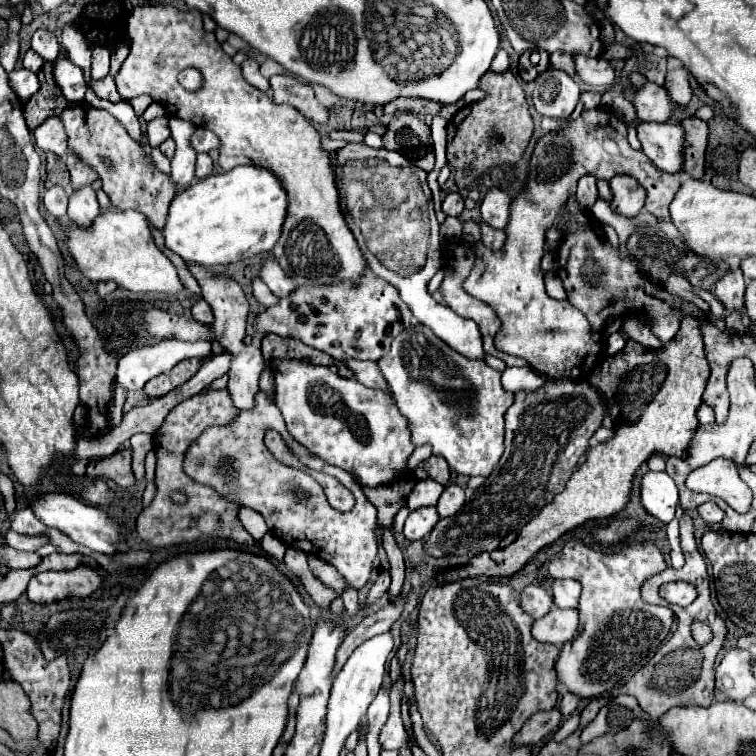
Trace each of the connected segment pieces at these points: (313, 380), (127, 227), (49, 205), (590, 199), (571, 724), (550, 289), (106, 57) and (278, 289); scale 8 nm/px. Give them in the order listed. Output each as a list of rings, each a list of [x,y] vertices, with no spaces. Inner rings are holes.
[[[278,361],[274,365],[274,379],[274,403],[286,421],[288,433],[312,455],[320,457],[330,465],[338,465],[348,473],[354,471],[358,481],[368,487],[388,485],[406,473],[406,461],[414,451],[414,445],[410,441],[408,421],[400,417],[400,411],[396,409],[390,395],[378,389],[368,389],[356,379],[344,379],[338,373],[332,373],[328,367],[310,365],[306,361]]]
[[[108,209],[96,217],[90,229],[72,225],[66,231],[66,247],[76,259],[80,271],[90,281],[116,281],[120,287],[134,293],[164,293],[178,295],[184,283],[178,277],[174,263],[156,247],[150,225],[140,211]]]
[[[50,187],[44,193],[44,205],[48,213],[52,213],[56,219],[66,219],[66,207],[68,207],[68,195],[62,187]]]
[[[584,175],[580,181],[578,181],[578,207],[580,211],[588,211],[594,201],[598,199],[598,191],[596,191],[596,177],[592,175]]]
[[[574,713],[572,717],[568,717],[568,719],[562,723],[562,727],[552,735],[552,739],[554,739],[554,741],[562,741],[562,739],[568,737],[570,733],[574,733],[578,725],[580,725],[580,713]]]
[[[548,271],[546,273],[546,293],[554,299],[566,299],[566,291],[564,291],[564,285],[562,281],[556,277],[554,271]]]
[[[94,47],[92,51],[92,79],[102,79],[110,71],[110,51],[106,47]]]
[[[270,259],[270,261],[264,261],[262,265],[262,271],[260,271],[260,279],[270,287],[270,291],[278,297],[288,297],[288,293],[296,291],[296,285],[292,283],[292,279],[280,269],[280,265]]]

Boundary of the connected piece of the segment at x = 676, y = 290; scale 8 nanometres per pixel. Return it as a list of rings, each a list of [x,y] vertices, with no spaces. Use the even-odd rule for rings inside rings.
[[[672,275],[672,277],[668,277],[668,279],[664,281],[664,289],[670,291],[670,293],[674,293],[674,295],[678,295],[678,297],[682,297],[682,299],[692,301],[692,303],[698,305],[704,313],[710,311],[710,305],[708,305],[704,299],[700,299],[700,297],[692,291],[692,285],[688,283],[686,277],[680,277],[680,275]]]

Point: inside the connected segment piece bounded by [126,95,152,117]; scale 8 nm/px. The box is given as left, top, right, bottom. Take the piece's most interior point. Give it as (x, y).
(139, 103)

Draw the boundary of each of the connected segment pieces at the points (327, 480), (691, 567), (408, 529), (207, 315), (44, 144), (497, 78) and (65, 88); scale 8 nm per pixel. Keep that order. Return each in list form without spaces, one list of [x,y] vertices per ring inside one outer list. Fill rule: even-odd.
[[[310,471],[310,475],[320,483],[320,487],[322,487],[324,493],[326,493],[328,503],[330,503],[334,509],[338,509],[338,511],[350,511],[350,509],[352,509],[354,497],[352,497],[352,493],[350,493],[340,481],[336,481],[336,479],[330,477],[330,475],[316,473],[316,471]]]
[[[682,515],[682,519],[680,519],[680,543],[682,543],[682,549],[684,549],[686,565],[682,569],[668,567],[660,575],[652,577],[642,587],[642,599],[646,603],[654,603],[654,605],[668,605],[660,597],[658,591],[660,591],[662,585],[672,583],[672,581],[688,581],[688,583],[696,585],[698,599],[688,607],[668,605],[674,611],[674,615],[678,617],[678,629],[666,639],[666,643],[656,651],[656,655],[620,689],[620,693],[634,695],[638,699],[638,705],[650,715],[652,725],[656,725],[658,717],[662,717],[666,711],[670,711],[670,707],[690,707],[690,705],[708,707],[712,703],[712,695],[714,695],[714,661],[716,661],[716,655],[722,649],[724,637],[726,637],[726,623],[716,613],[716,609],[712,605],[710,577],[708,577],[708,571],[706,571],[706,561],[704,561],[702,553],[698,551],[698,545],[696,545],[696,539],[694,539],[694,525],[692,525],[692,519],[688,515]],[[692,619],[702,619],[712,627],[714,639],[708,645],[702,647],[692,639],[692,635],[690,635]]]
[[[424,507],[424,509],[410,511],[410,515],[406,519],[406,525],[404,525],[406,539],[410,539],[410,541],[422,539],[424,535],[428,535],[434,529],[438,519],[440,517],[438,517],[438,511],[434,507]]]
[[[200,299],[194,307],[192,307],[192,317],[200,323],[206,323],[206,325],[212,325],[214,321],[214,315],[212,315],[212,309],[208,307],[208,303],[204,299]]]
[[[48,117],[48,121],[44,121],[44,125],[40,125],[34,131],[34,139],[36,139],[36,145],[42,151],[52,151],[58,157],[66,155],[68,135],[66,135],[64,125],[62,125],[62,121],[58,117]]]
[[[510,71],[484,73],[480,89],[486,91],[488,97],[478,103],[464,105],[448,123],[448,165],[454,171],[458,187],[470,187],[476,177],[492,165],[500,167],[504,163],[520,161],[534,133],[524,89]]]
[[[56,59],[52,63],[52,73],[56,77],[56,85],[60,85],[64,97],[68,101],[84,101],[84,93],[86,93],[86,81],[84,81],[84,73],[78,65],[74,65],[68,59]]]

